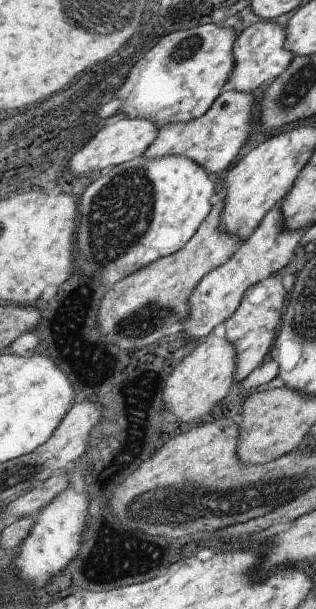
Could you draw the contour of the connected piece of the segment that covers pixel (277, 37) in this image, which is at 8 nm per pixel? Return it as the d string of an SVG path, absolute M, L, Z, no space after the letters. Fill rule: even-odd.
M257 20L254 26L241 32L235 46L238 66L232 73L228 84L231 86L231 90L252 93L254 90L258 90L260 86L271 84L279 76L282 76L296 58L296 54L287 46L288 40L290 40L290 32L286 27L264 20Z

